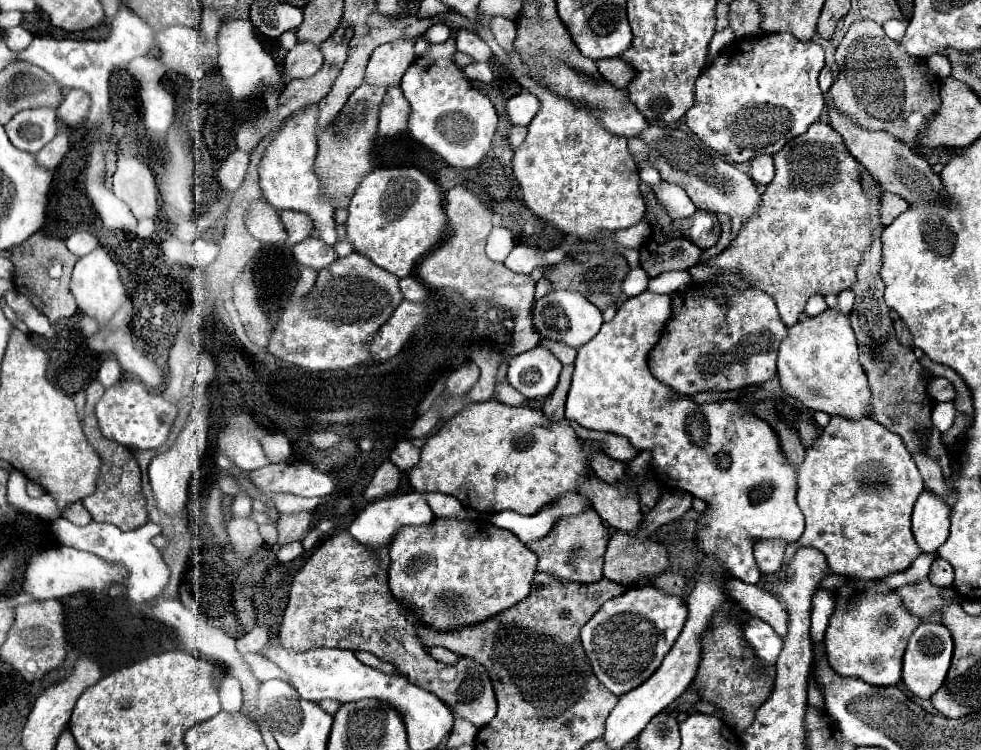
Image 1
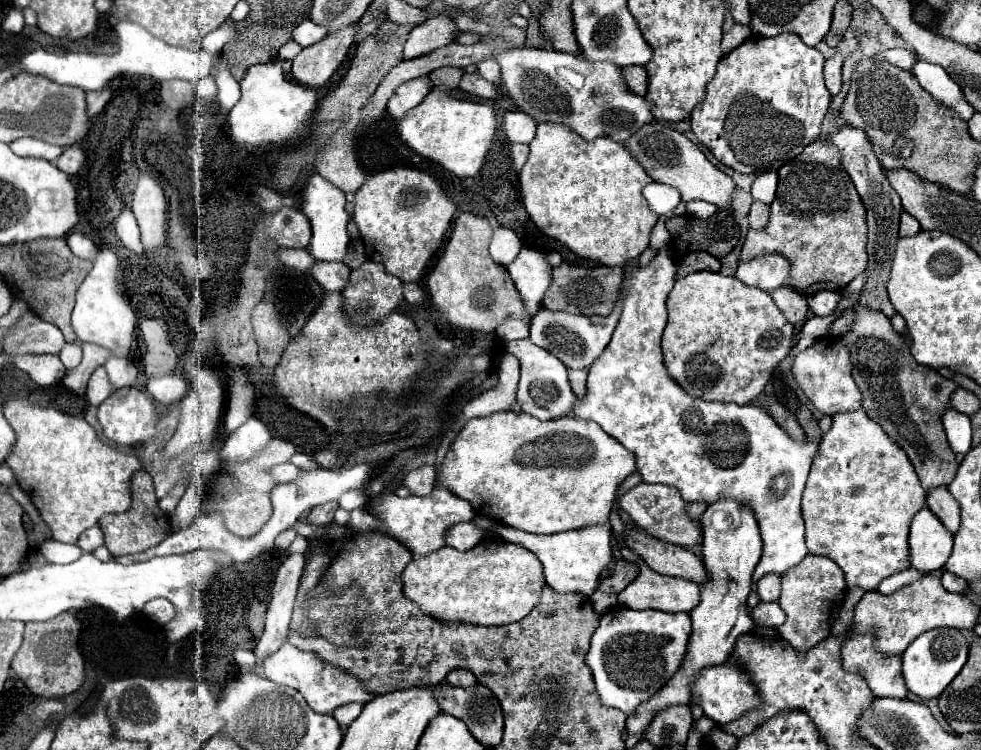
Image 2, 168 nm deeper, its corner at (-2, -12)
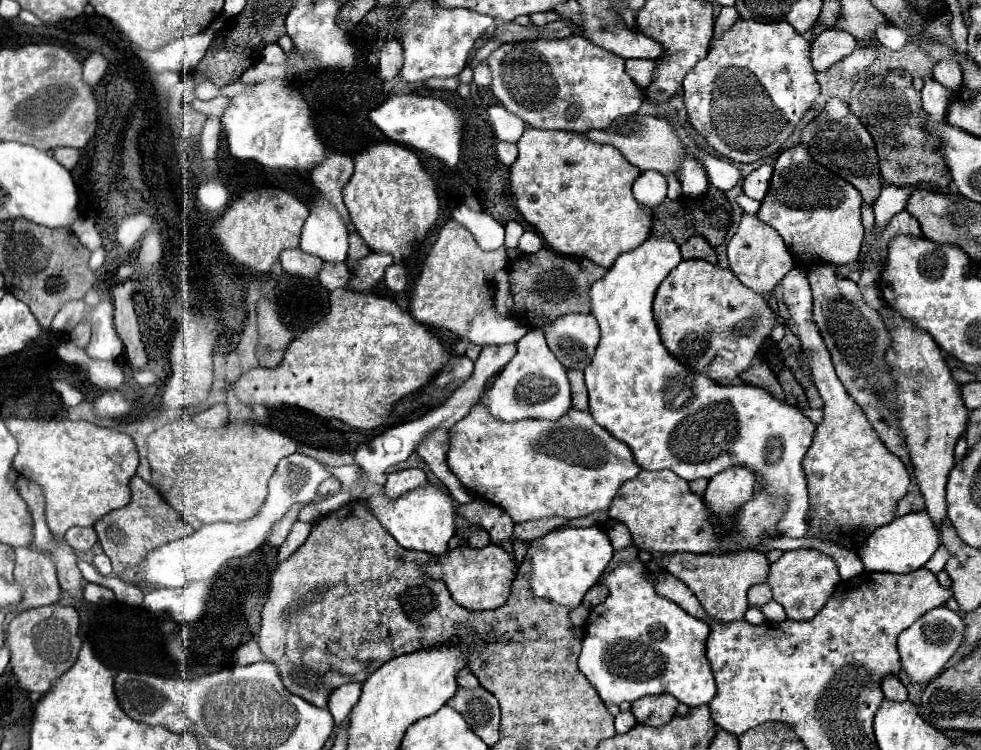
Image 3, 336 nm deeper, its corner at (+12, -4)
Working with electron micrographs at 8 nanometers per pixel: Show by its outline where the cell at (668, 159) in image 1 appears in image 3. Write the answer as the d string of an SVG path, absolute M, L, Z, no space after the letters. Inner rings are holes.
M639 113L617 119L607 131L589 131L583 135L589 137L591 141L609 143L609 145L617 147L623 153L623 157L629 163L633 163L635 167L639 167L641 171L653 169L663 175L677 175L677 159L681 159L681 151L685 149L683 141L679 139L677 129L669 121L665 121L663 117L639 115Z

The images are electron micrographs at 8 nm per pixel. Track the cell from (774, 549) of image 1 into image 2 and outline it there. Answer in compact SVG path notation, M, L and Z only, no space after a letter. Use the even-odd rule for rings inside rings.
M769 573L761 577L757 583L757 593L761 601L777 601L781 595L781 575Z

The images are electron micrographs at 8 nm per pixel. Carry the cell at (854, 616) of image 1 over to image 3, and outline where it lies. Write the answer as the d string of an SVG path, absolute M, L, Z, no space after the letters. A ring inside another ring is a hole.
M887 675L881 683L881 691L887 699L893 699L893 701L905 701L907 699L907 689L897 679L897 675Z

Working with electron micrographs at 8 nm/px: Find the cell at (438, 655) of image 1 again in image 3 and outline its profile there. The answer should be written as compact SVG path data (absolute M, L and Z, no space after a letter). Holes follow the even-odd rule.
M463 667L463 669L457 673L457 683L459 683L461 687L477 687L477 685L479 685L477 677L475 677L467 667Z

